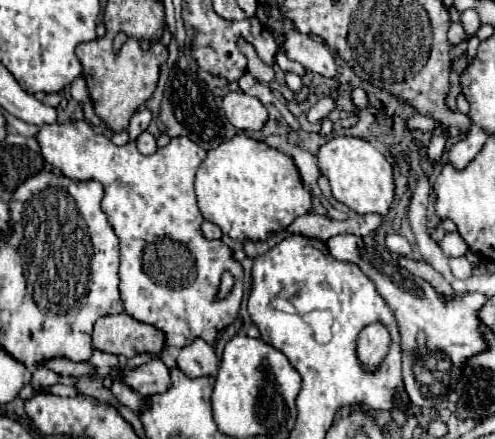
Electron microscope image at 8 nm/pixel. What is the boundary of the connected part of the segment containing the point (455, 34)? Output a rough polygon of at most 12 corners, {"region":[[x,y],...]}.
{"region":[[453,23],[447,31],[449,45],[465,39],[461,23]]}

